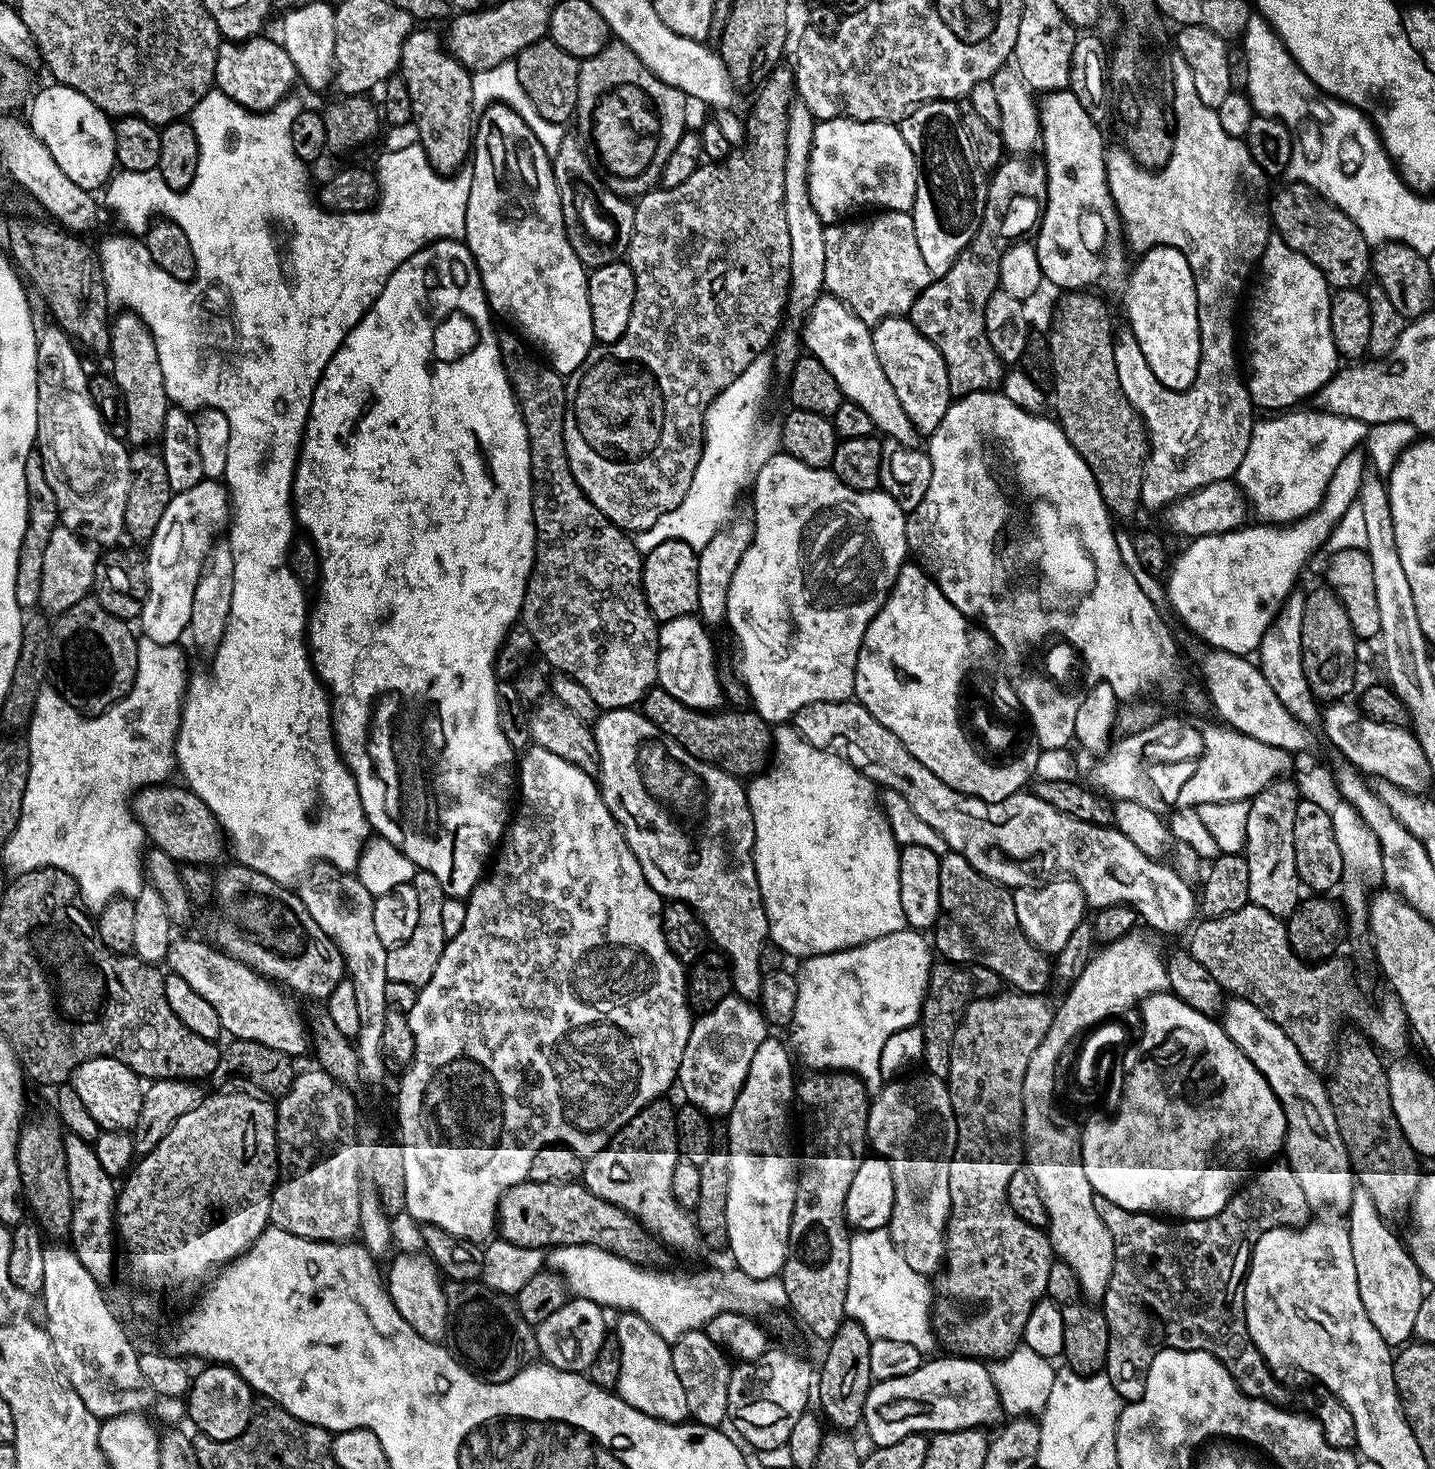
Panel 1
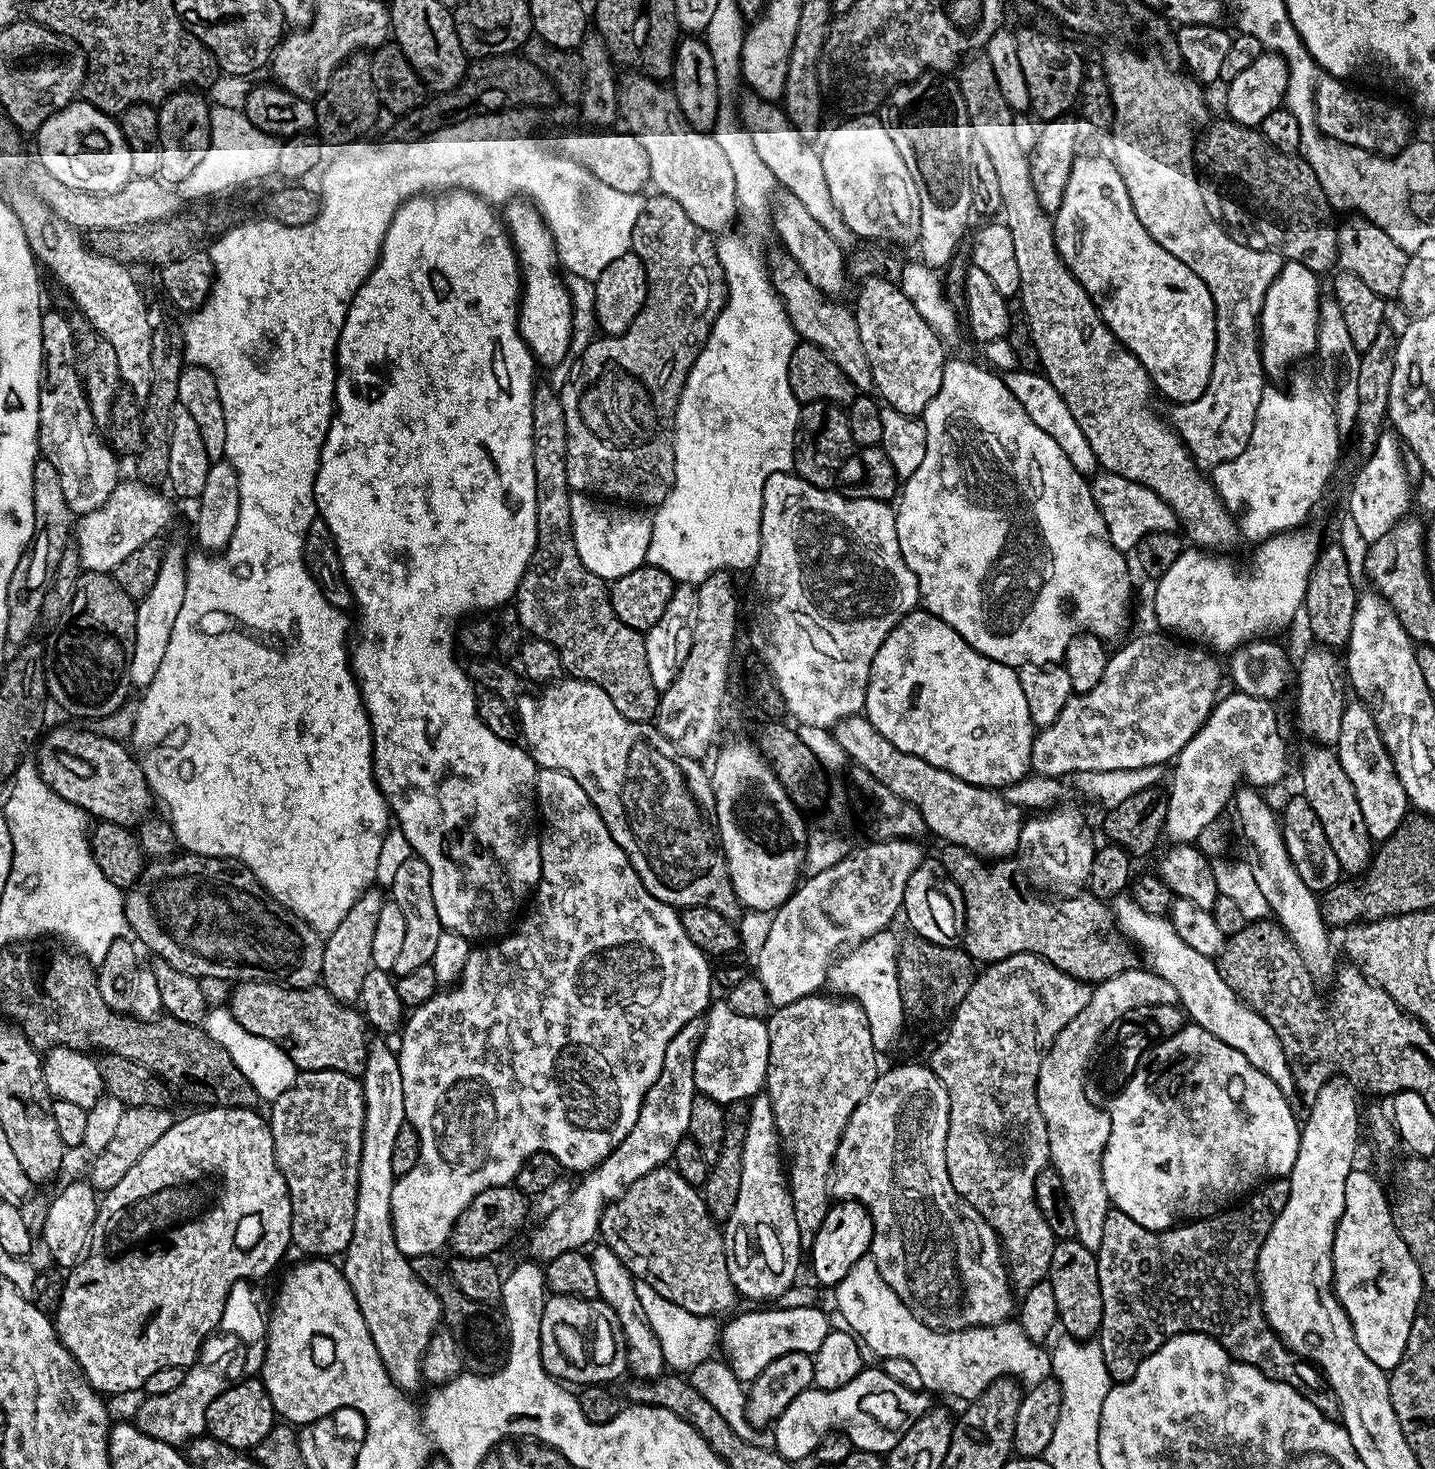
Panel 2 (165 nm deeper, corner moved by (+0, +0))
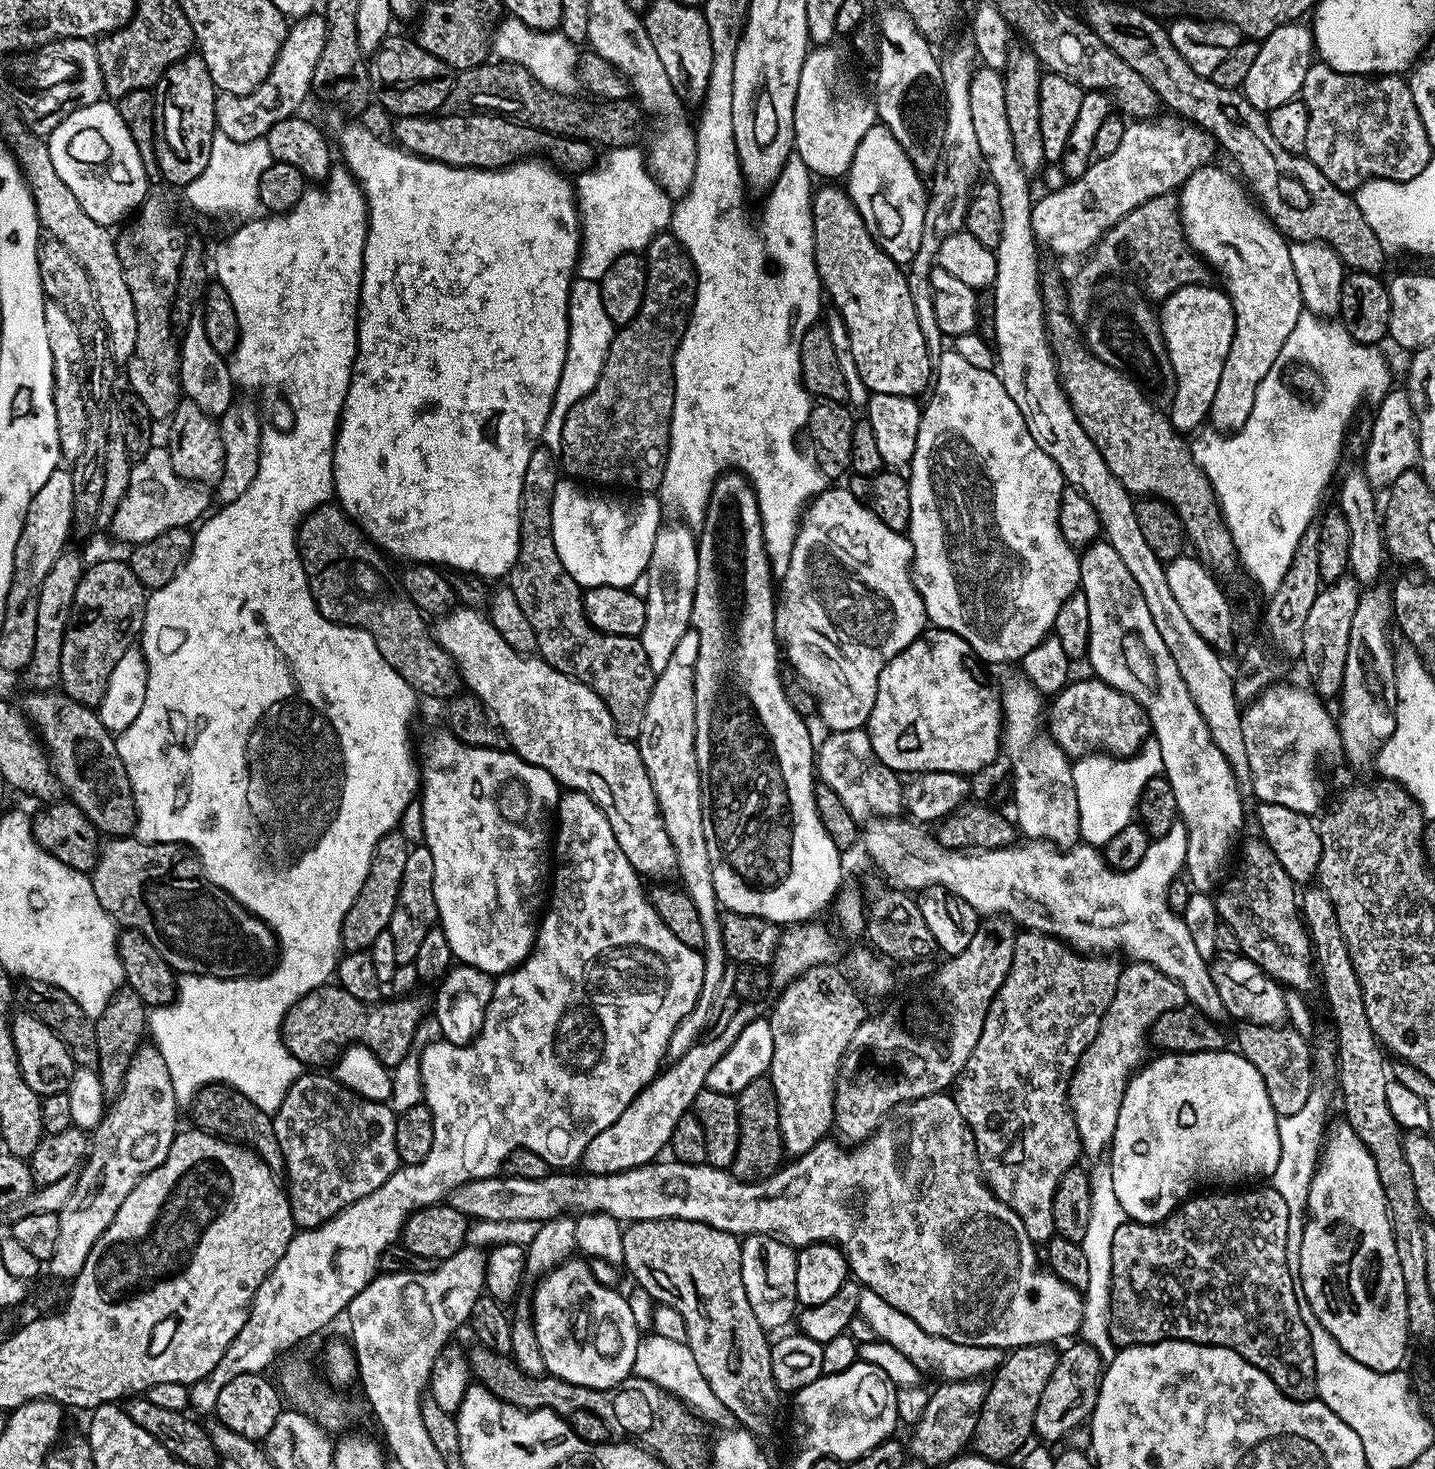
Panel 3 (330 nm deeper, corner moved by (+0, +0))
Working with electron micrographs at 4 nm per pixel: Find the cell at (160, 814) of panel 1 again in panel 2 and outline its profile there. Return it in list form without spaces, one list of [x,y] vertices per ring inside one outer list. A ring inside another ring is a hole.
[[[87,727],[56,728],[45,731],[40,744],[40,760],[38,767],[40,776],[52,792],[57,792],[62,800],[70,804],[77,804],[89,817],[105,824],[123,824],[125,826],[139,825],[145,816],[153,811],[154,797],[152,789],[148,787],[148,780],[140,768],[140,761],[121,741],[113,740],[99,730],[87,732]]]

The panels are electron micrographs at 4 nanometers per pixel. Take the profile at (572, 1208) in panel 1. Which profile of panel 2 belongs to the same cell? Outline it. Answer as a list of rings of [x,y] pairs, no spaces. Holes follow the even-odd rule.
[[[503,1184],[482,1190],[482,1194],[478,1194],[478,1198],[474,1198],[474,1202],[470,1202],[470,1206],[462,1210],[462,1214],[458,1214],[458,1222],[454,1222],[452,1227],[451,1251],[466,1258],[495,1257],[495,1252],[506,1247],[516,1231],[523,1226],[528,1212],[530,1216],[529,1197],[514,1186]]]

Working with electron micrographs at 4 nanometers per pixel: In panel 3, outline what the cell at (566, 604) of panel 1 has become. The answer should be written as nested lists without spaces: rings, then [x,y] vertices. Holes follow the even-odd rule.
[[[537,446],[532,449],[530,462],[526,462],[526,474],[522,478],[522,498],[520,499],[520,549],[510,573],[510,586],[514,590],[514,598],[518,598],[518,606],[526,613],[530,626],[534,626],[536,635],[536,652],[539,659],[545,660],[562,674],[572,676],[590,686],[606,702],[610,714],[616,723],[616,731],[625,740],[639,741],[642,730],[642,718],[646,718],[646,702],[650,702],[650,690],[656,681],[650,662],[646,662],[646,650],[642,650],[642,642],[635,636],[615,636],[596,629],[584,613],[584,592],[580,585],[570,578],[570,574],[562,566],[554,546],[552,533],[552,507],[554,506],[554,490],[558,479],[558,460],[549,449]]]

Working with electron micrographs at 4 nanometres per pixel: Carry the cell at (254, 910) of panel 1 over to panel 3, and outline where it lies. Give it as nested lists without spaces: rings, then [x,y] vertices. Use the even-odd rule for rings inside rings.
[[[108,838],[103,841],[96,867],[90,873],[98,902],[124,928],[138,930],[150,938],[150,946],[166,958],[172,971],[193,976],[216,976],[236,980],[257,971],[256,960],[275,953],[278,941],[271,928],[252,912],[245,910],[230,893],[211,884],[202,875],[200,861],[187,847],[178,844],[147,844],[135,838]]]

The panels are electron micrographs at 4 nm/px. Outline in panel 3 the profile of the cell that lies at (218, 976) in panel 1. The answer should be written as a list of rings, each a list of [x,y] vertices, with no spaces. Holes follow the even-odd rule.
[[[325,986],[322,988],[316,988],[314,991],[306,993],[306,995],[304,995],[298,1002],[294,1002],[294,1006],[290,1006],[290,1010],[284,1016],[284,1023],[280,1025],[280,1033],[284,1039],[284,1045],[290,1050],[290,1054],[294,1054],[294,1058],[298,1058],[301,1065],[304,1066],[324,1066],[320,1064],[331,1065],[333,1061],[335,1061],[336,1057],[344,1051],[344,1049],[359,1042],[361,1044],[365,1044],[365,1046],[367,1046],[367,1048],[370,1049],[370,1051],[372,1051],[372,1053],[375,1054],[375,1056],[382,1061],[388,1069],[393,1070],[399,1066],[399,1063],[402,1062],[403,1058],[405,1058],[407,1052],[410,1051],[411,1042],[414,1038],[415,1031],[418,1028],[418,1024],[420,1020],[424,1019],[426,1016],[426,1011],[424,1011],[424,1000],[422,997],[416,995],[417,994],[404,994],[399,998],[392,998],[396,1000],[389,1000],[388,998],[383,1002],[368,1003],[366,1001],[359,1001],[358,998],[354,998],[354,995],[348,993],[347,990],[339,986]]]

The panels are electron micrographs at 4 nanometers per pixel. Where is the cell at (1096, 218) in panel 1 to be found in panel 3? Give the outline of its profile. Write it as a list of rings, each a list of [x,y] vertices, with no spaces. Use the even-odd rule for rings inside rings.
[[[1188,284],[1171,293],[1158,308],[1164,345],[1176,379],[1170,419],[1181,434],[1195,433],[1201,427],[1199,424],[1209,419],[1218,378],[1222,378],[1222,366],[1226,366],[1226,354],[1230,354],[1230,342],[1234,338],[1236,315],[1232,300],[1227,291],[1212,287]]]

